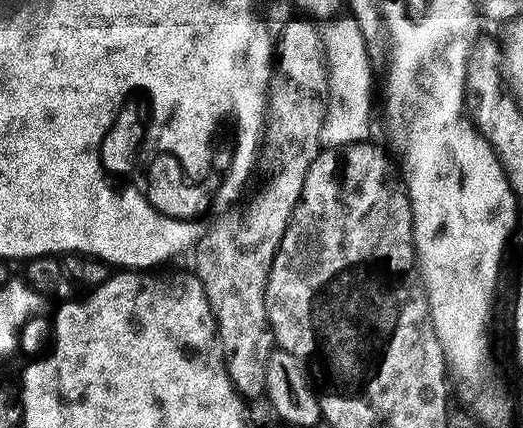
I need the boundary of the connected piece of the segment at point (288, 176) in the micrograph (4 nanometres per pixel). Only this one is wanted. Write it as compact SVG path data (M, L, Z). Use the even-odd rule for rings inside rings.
M289 20L278 37L278 60L272 74L272 90L268 93L268 127L258 162L259 172L264 172L264 182L252 198L249 196L239 208L232 211L237 213L230 214L209 237L207 234L201 240L194 253L194 272L206 287L206 295L212 304L220 328L220 341L228 358L228 374L241 397L249 402L263 398L267 391L267 367L272 353L278 348L268 314L268 284L274 259L282 247L282 239L286 239L286 231L294 219L294 211L302 199L302 191L306 191L310 167L314 167L314 159L318 159L324 149L322 127L326 127L328 100L332 98L321 30L311 20L300 20L302 21Z

